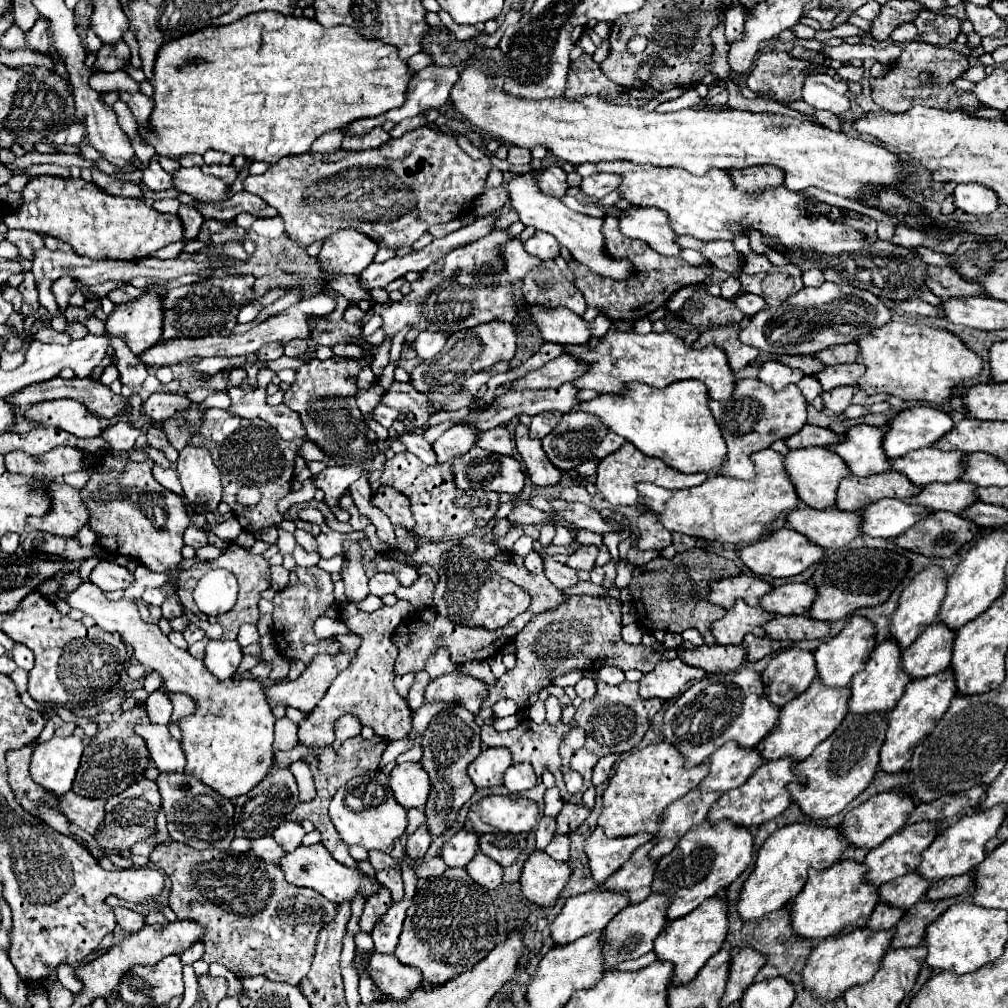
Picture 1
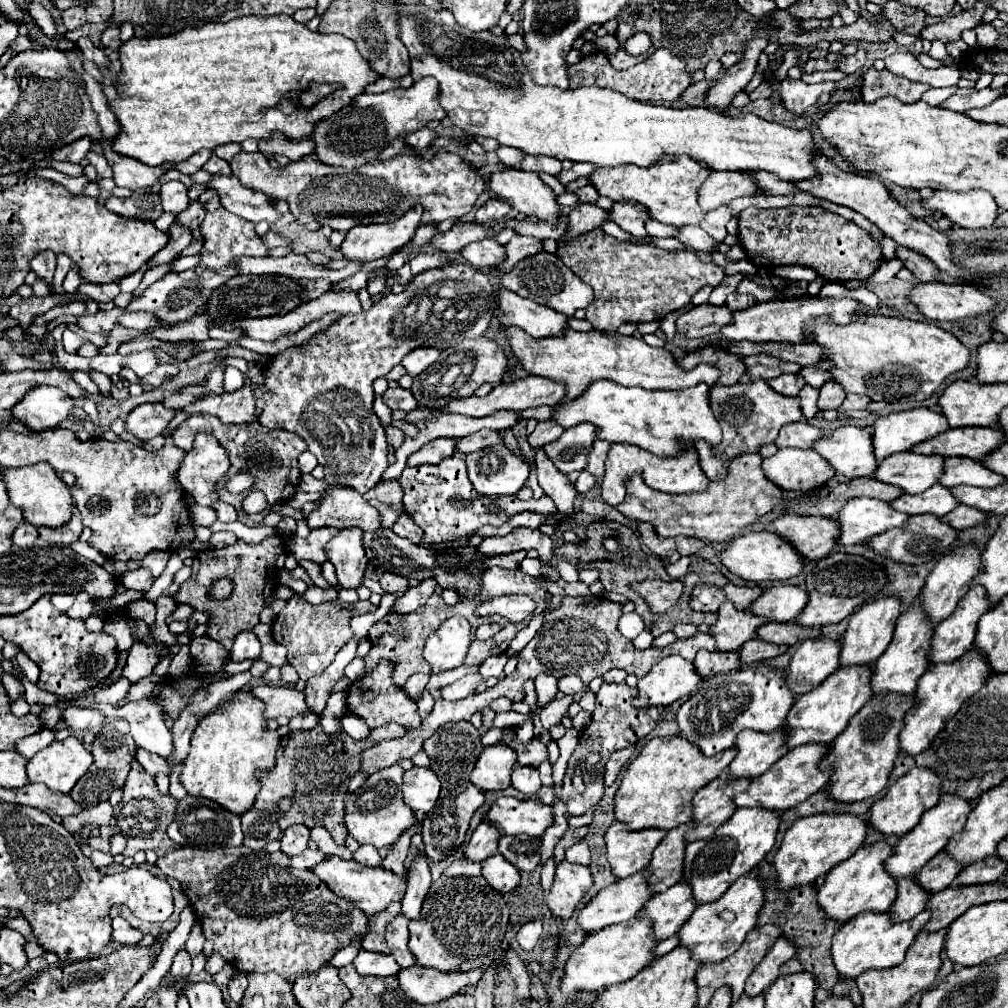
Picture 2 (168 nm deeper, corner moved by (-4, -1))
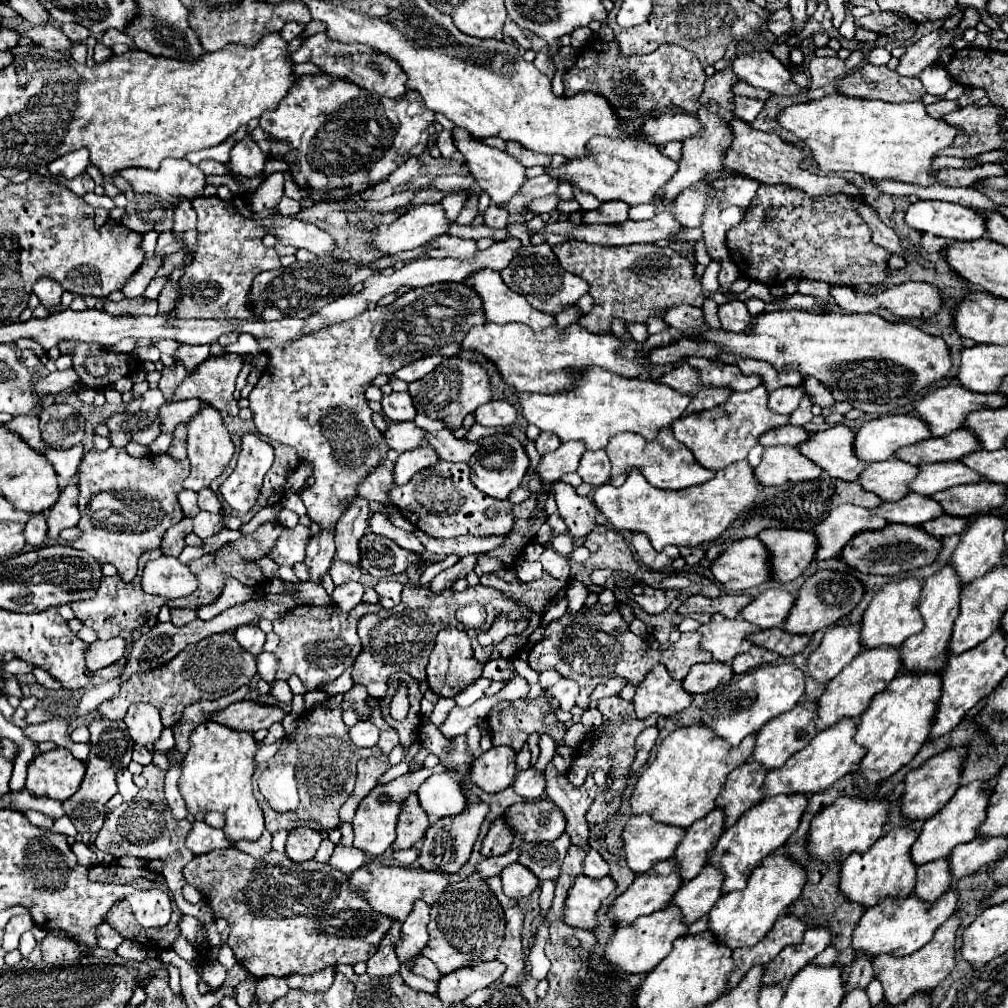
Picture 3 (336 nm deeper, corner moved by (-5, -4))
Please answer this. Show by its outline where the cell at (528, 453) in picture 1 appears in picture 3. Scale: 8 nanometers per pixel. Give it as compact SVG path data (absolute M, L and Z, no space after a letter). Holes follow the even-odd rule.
M558 480L550 484L550 494L556 500L558 514L574 538L584 538L596 526L596 506L588 496L578 496L574 486Z

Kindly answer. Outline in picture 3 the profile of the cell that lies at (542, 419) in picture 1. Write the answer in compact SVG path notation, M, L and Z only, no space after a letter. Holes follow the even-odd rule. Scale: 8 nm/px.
M540 432L538 438L536 438L536 448L540 454L546 454L546 452L552 452L560 446L560 438L556 434L550 434L550 432Z

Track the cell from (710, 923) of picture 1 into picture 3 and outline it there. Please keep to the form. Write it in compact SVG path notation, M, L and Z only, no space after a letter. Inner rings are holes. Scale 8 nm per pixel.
M772 854L764 858L762 864L752 872L744 890L720 896L720 900L708 914L708 932L712 932L714 940L720 946L726 946L730 950L754 946L766 936L766 932L774 926L774 922L790 906L790 902L800 896L804 884L806 874L800 866L796 866L784 854Z

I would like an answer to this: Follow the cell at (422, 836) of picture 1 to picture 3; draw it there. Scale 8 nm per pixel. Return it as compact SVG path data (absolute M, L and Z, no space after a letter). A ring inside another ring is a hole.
M416 902L410 916L402 924L402 934L396 944L396 954L402 964L410 964L410 958L418 956L428 942L426 924L430 922L430 908L426 902Z

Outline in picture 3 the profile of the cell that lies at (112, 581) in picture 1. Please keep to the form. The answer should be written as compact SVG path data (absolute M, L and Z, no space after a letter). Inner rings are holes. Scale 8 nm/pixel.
M160 556L154 562L148 562L142 578L142 590L162 598L180 598L196 590L198 582L194 574L174 556Z

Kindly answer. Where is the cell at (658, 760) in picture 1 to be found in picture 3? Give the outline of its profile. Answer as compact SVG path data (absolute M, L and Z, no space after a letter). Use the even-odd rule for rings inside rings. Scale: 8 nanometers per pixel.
M686 726L686 728L678 728L674 730L670 736L666 736L656 752L656 758L642 770L642 774L638 776L638 782L632 790L630 796L630 810L634 816L638 814L650 814L650 818L654 818L656 822L662 824L672 824L672 826L680 826L680 828L688 828L692 826L696 820L704 818L710 810L716 808L716 796L720 794L726 776L738 768L740 764L744 764L752 750L754 750L754 734L750 738L744 738L740 742L740 746L730 746L726 744L722 738L718 738L710 728L706 726Z

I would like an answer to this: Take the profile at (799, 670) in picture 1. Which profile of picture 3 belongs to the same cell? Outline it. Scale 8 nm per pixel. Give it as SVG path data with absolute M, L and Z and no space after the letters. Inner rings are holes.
M840 624L826 630L822 644L806 660L806 674L816 682L828 684L862 650L858 630L858 624Z

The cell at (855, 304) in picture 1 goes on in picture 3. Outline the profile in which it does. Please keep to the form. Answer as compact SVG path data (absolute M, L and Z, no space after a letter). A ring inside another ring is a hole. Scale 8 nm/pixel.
M732 300L720 306L718 310L720 322L724 330L734 330L734 332L742 332L742 330L750 330L750 322L756 318L748 312L748 308L744 306L744 302L740 300Z

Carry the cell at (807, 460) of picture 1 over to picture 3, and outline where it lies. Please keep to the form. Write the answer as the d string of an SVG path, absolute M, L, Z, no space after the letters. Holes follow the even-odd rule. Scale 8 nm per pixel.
M772 446L764 450L762 462L754 468L754 474L762 486L792 486L798 482L810 482L824 470L812 464L804 454L792 446Z

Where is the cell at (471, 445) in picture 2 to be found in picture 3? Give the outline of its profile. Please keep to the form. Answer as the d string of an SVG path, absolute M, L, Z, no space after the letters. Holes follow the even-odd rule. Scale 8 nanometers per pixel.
M448 428L428 434L426 440L428 440L428 446L432 446L438 452L440 460L448 460L448 462L468 462L470 454L474 454L474 450L478 450L480 446L478 440L456 438Z

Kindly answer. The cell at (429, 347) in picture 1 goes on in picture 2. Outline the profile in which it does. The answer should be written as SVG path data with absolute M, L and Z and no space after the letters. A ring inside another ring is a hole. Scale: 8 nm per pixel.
M421 347L421 351L411 351L409 355L405 355L405 359L401 361L401 365L405 367L405 371L415 377L419 373L423 373L431 363L435 363L439 359L439 351L437 349L429 349L429 347Z

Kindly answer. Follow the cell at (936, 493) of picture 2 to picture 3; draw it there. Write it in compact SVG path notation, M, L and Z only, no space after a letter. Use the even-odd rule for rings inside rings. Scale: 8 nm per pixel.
M914 492L898 502L882 502L872 512L886 518L888 522L916 524L916 526L944 514L942 506L938 506L938 502L934 502L934 498L924 496L924 494L914 494Z

